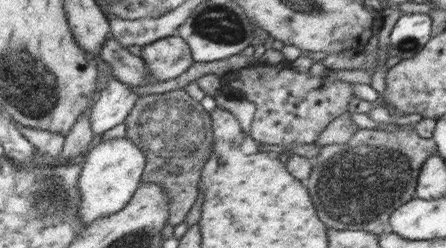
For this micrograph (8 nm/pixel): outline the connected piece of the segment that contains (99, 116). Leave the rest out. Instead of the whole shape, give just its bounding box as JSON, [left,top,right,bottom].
[89,79,140,135]

